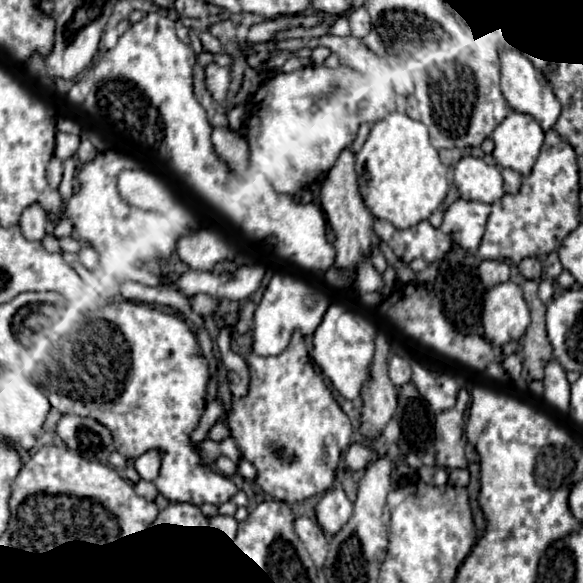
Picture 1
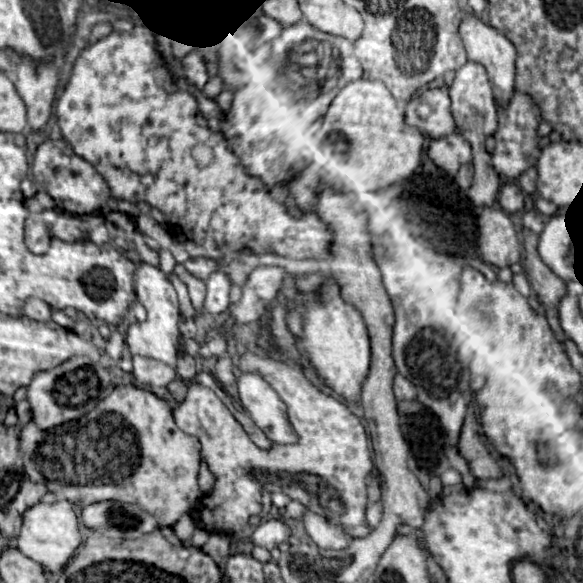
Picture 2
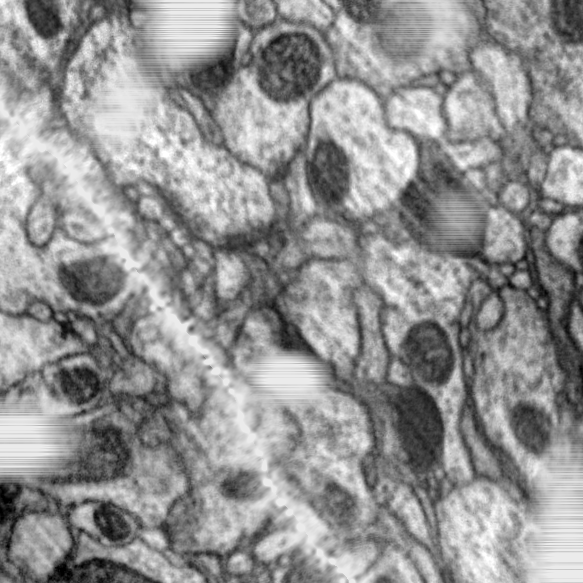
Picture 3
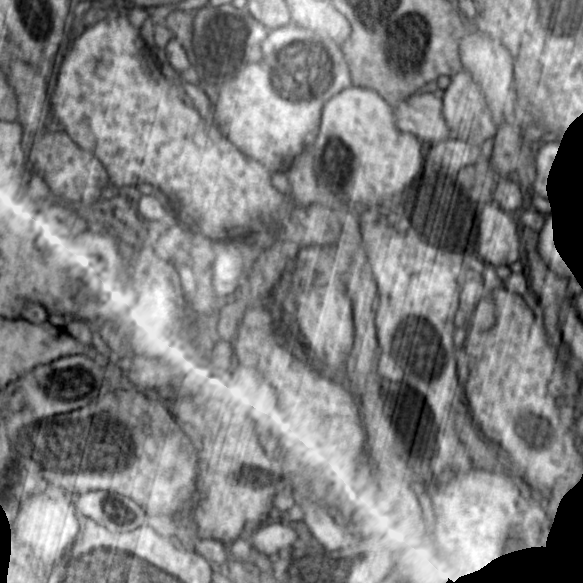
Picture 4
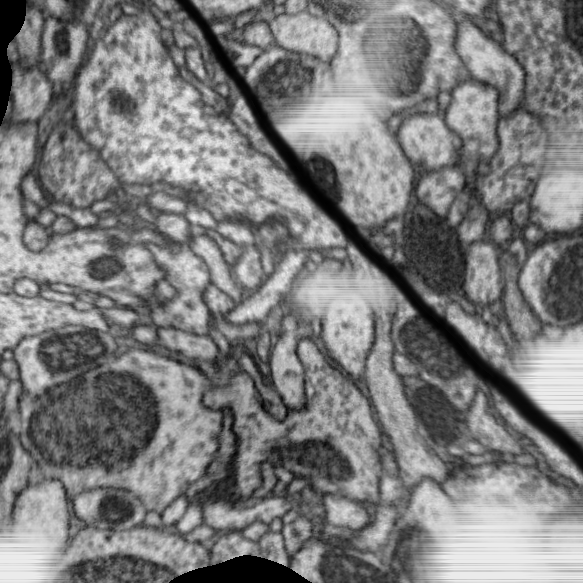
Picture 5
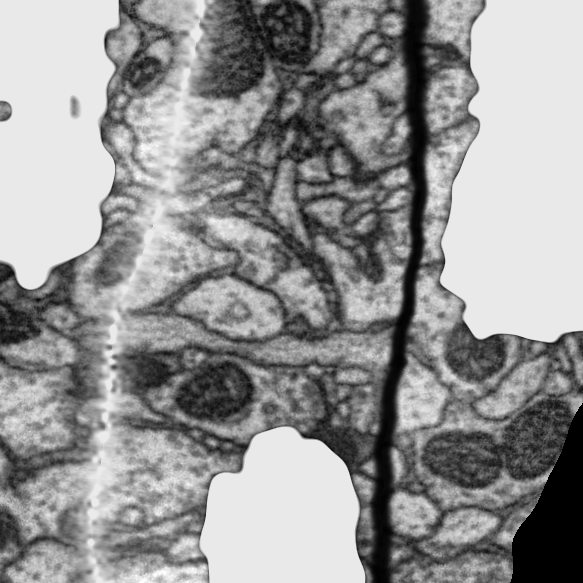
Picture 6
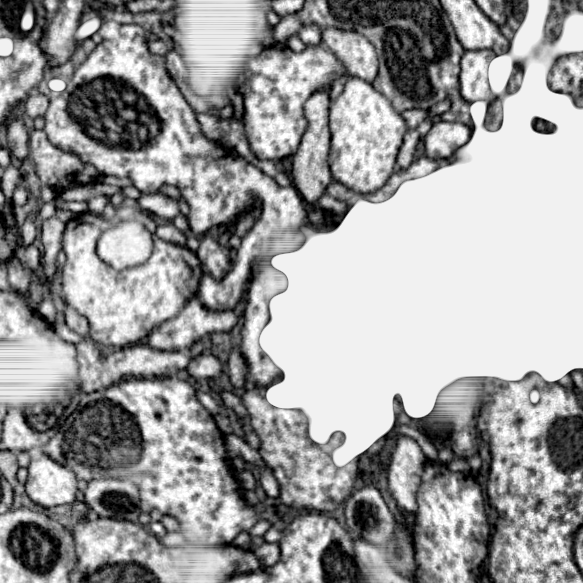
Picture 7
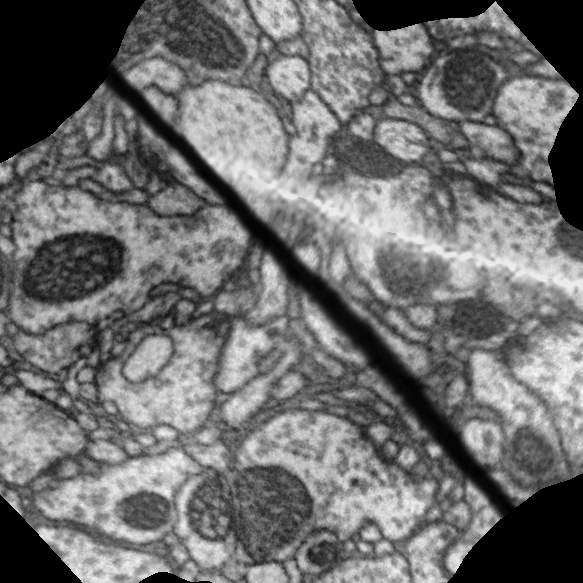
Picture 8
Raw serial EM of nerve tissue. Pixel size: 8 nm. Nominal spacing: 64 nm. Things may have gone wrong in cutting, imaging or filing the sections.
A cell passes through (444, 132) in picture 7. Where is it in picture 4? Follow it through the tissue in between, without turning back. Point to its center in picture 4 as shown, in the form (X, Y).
(422, 114)

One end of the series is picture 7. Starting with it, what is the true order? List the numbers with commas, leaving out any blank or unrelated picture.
7, 8, 1, 6, 5, 2, 4, 3

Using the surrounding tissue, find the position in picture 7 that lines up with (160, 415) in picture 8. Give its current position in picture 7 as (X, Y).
(92, 307)

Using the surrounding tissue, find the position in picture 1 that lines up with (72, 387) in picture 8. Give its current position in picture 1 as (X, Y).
(80, 137)

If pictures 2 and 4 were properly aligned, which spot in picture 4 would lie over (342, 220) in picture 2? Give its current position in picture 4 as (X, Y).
(337, 214)

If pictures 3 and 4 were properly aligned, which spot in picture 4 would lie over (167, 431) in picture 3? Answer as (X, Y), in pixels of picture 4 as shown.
(171, 423)

